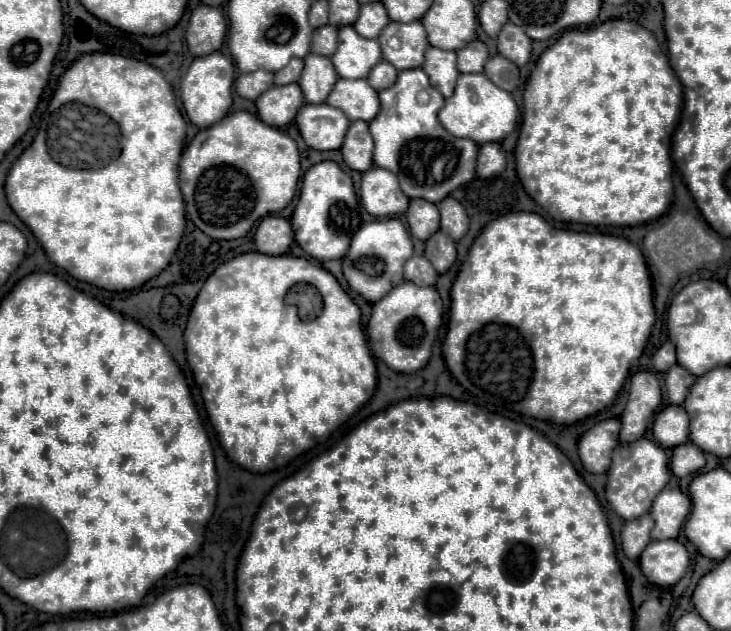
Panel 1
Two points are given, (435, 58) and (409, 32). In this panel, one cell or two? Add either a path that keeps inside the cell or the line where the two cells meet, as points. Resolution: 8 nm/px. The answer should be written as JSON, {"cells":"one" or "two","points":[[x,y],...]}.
{"cells":"two","points":[[422,68],[422,65],[425,61],[426,51],[430,46]]}

